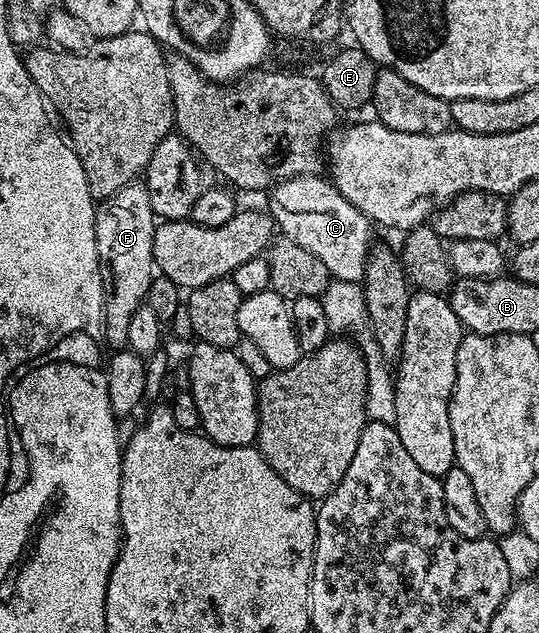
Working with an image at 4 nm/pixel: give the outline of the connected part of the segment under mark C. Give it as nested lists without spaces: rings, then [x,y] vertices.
[[[300,174],[297,178],[284,178],[272,185],[269,213],[275,220],[282,237],[293,240],[313,252],[330,272],[332,279],[340,282],[362,283],[365,264],[373,249],[371,229],[373,223],[334,184],[319,174]]]

